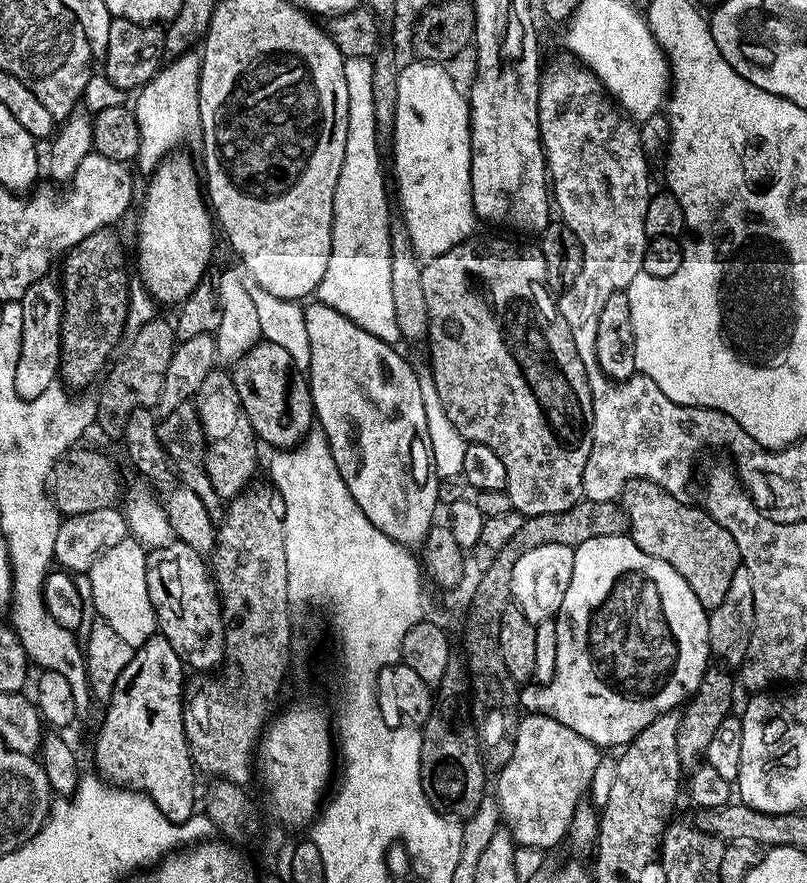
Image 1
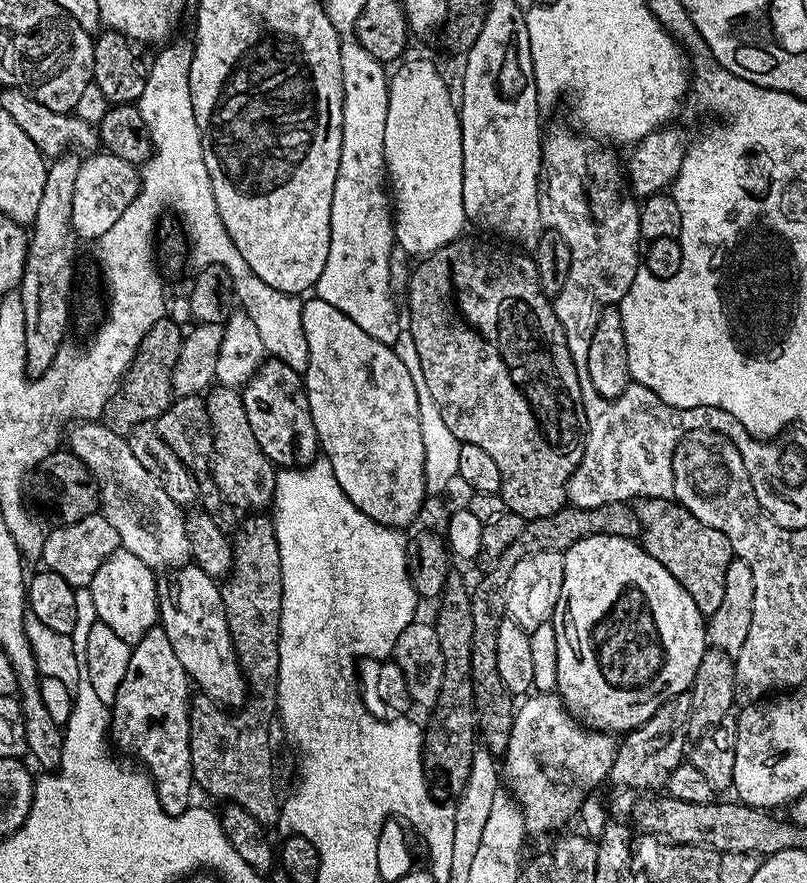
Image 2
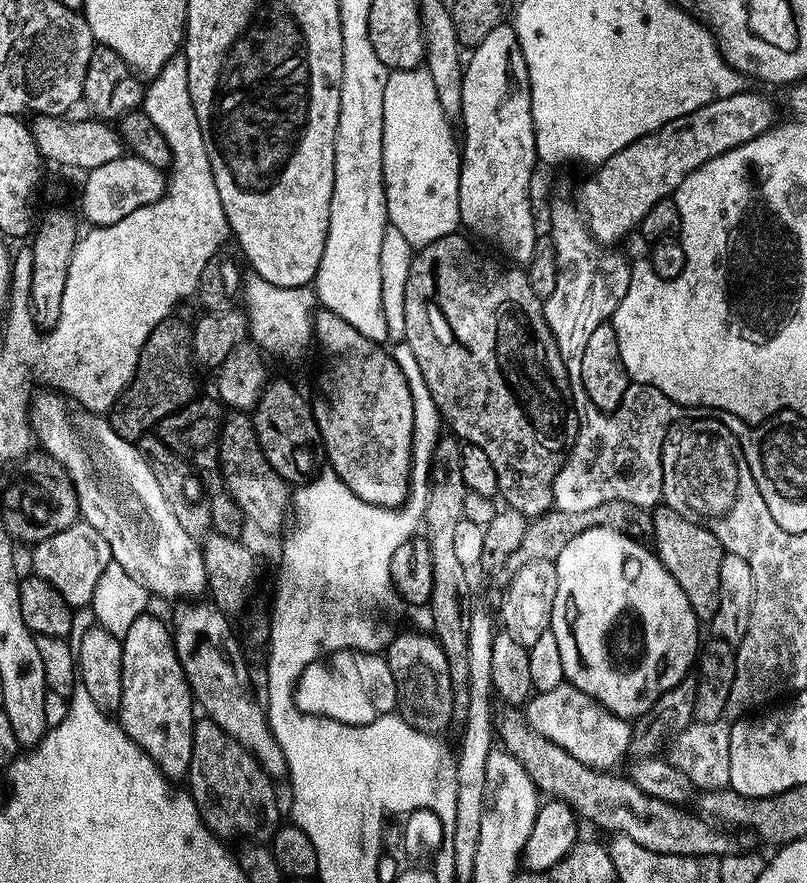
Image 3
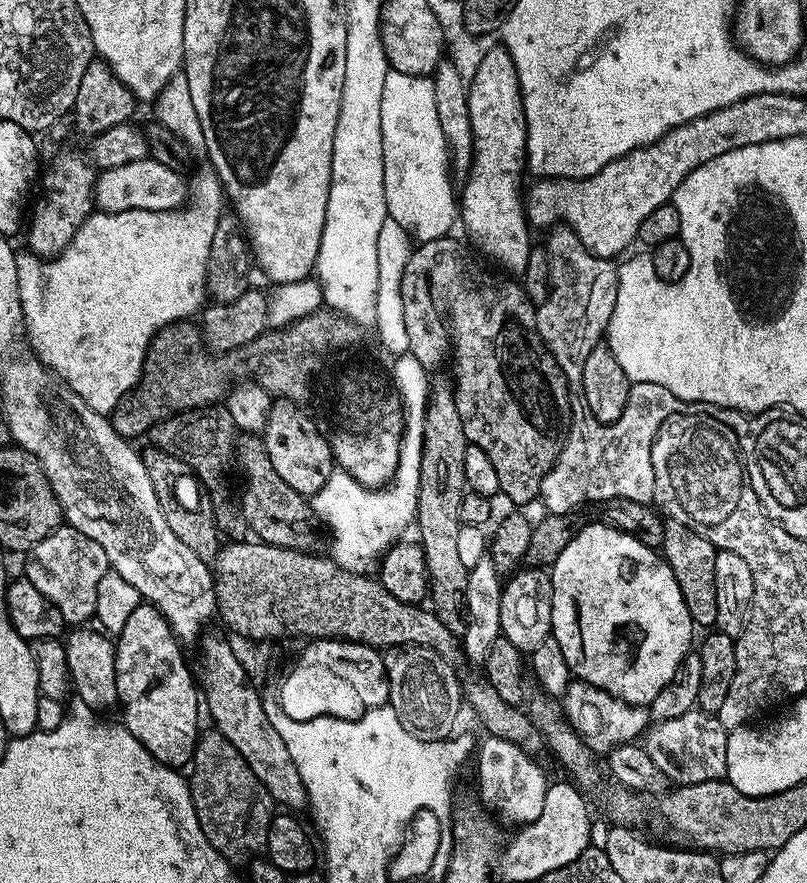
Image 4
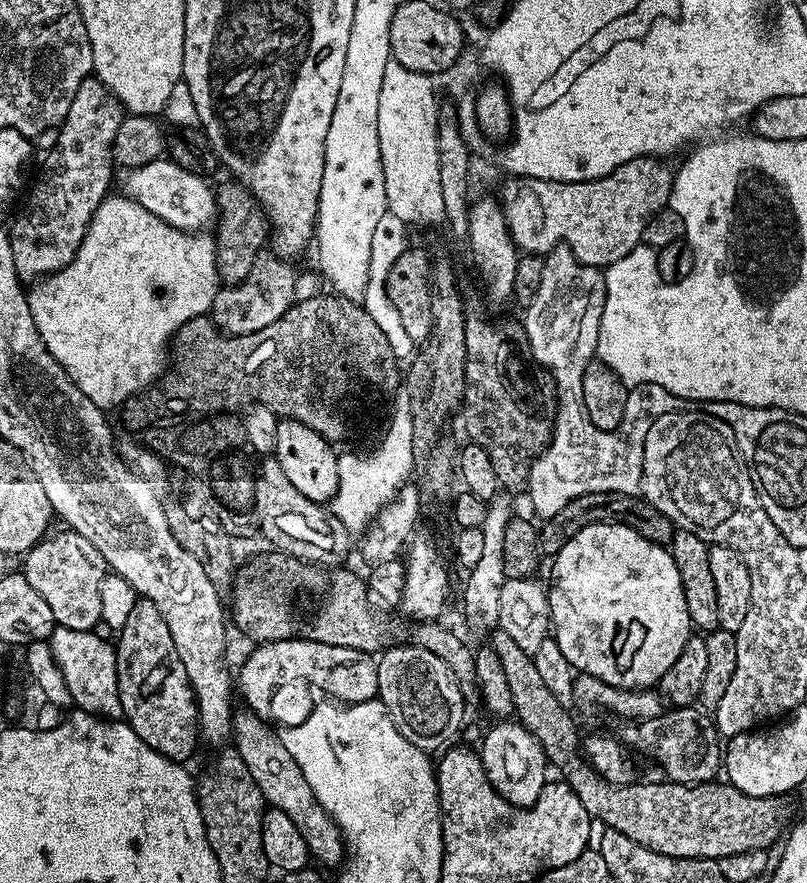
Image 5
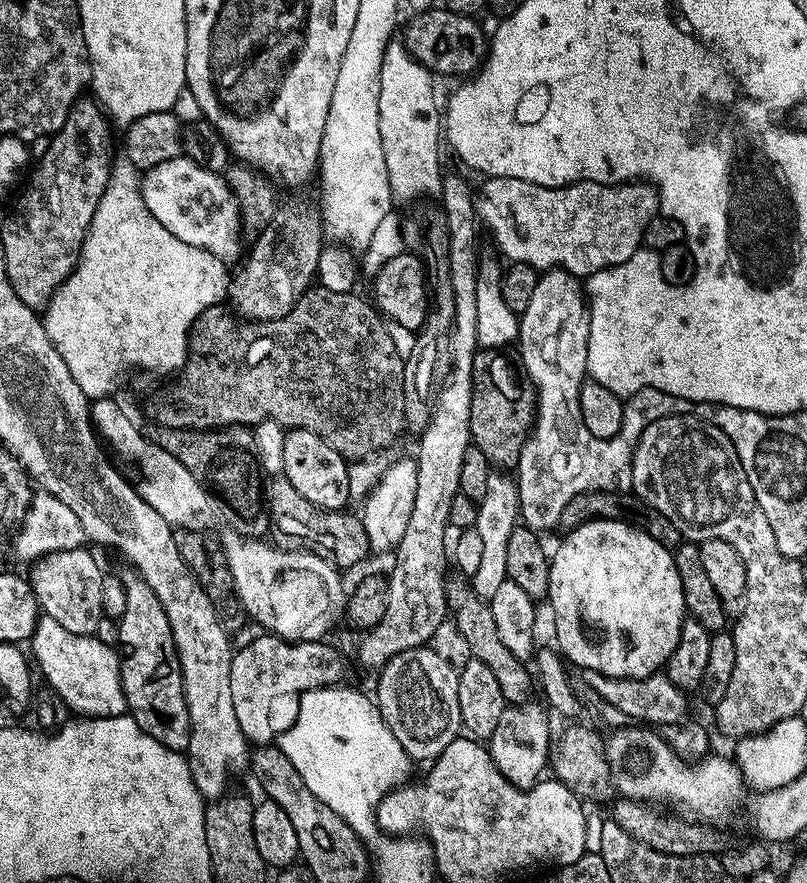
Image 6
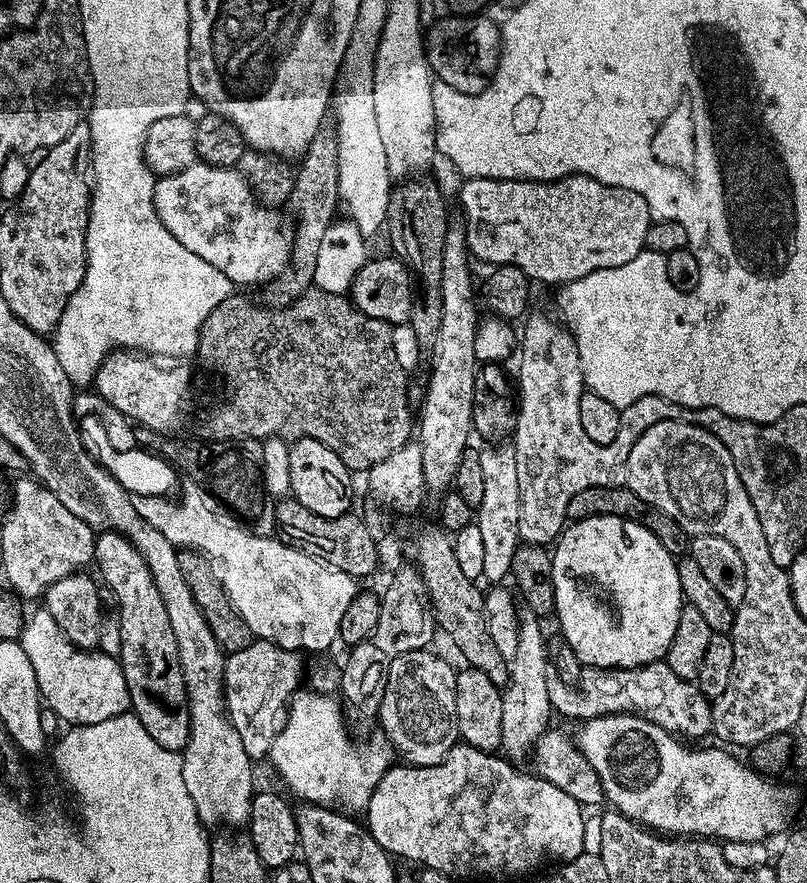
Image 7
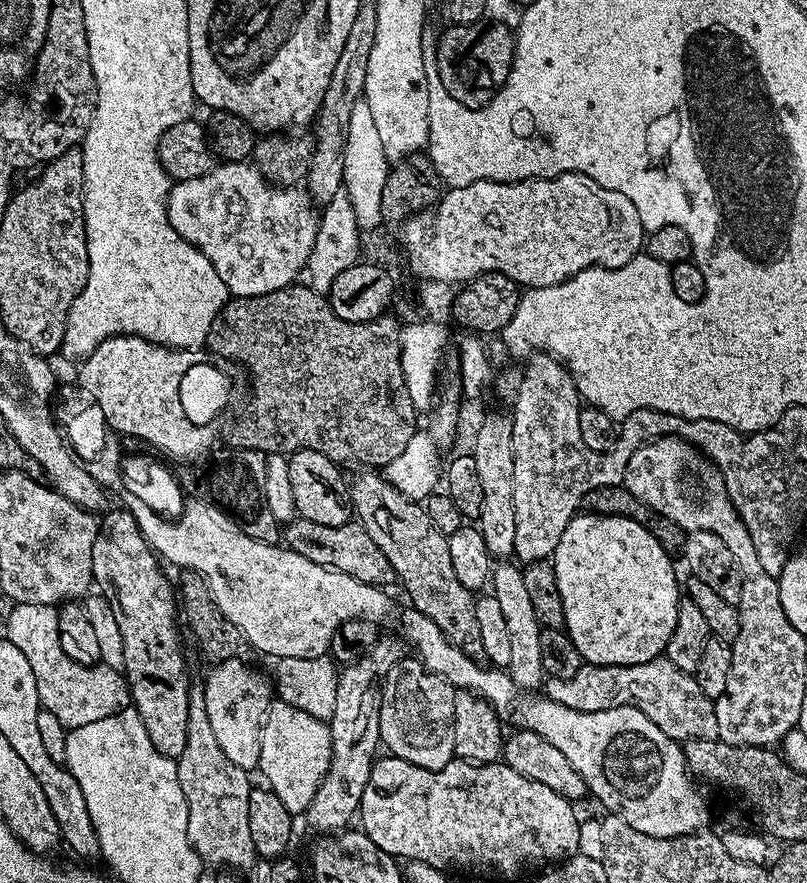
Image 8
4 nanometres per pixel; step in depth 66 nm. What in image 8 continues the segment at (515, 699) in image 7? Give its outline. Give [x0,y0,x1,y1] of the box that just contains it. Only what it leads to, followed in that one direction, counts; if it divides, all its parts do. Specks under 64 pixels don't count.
[490,562,546,690]

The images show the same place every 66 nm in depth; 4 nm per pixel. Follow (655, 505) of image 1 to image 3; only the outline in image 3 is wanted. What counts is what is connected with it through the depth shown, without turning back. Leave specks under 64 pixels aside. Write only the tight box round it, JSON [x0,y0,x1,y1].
[651,506,726,622]

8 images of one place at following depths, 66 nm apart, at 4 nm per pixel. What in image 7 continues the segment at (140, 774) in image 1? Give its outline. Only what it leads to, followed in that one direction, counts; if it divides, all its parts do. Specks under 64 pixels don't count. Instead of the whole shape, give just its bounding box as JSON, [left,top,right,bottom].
[95,531,190,753]

